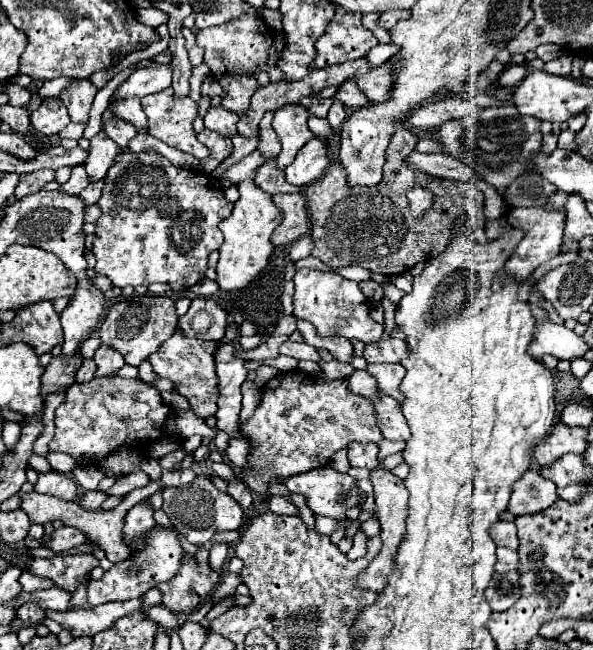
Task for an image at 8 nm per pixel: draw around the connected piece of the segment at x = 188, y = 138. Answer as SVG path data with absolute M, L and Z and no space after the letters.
M165 88L157 94L149 94L141 98L141 106L149 118L149 134L167 142L169 146L175 146L187 154L193 154L195 158L205 158L209 156L207 148L195 138L193 132L193 120L197 118L197 104L189 96L175 96L173 88Z

